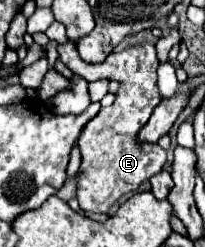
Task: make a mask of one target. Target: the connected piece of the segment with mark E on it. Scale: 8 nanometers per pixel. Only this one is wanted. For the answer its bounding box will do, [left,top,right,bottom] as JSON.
[58,41,166,213]

